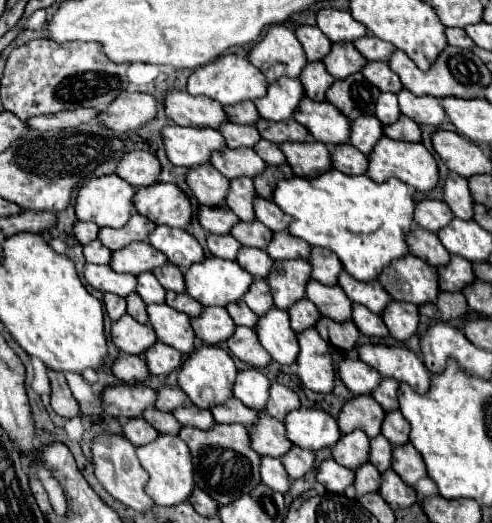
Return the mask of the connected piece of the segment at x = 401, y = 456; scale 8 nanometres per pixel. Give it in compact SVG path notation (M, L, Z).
M411 444L393 448L393 470L409 484L415 486L421 478L427 478L427 468L423 468L423 458Z

